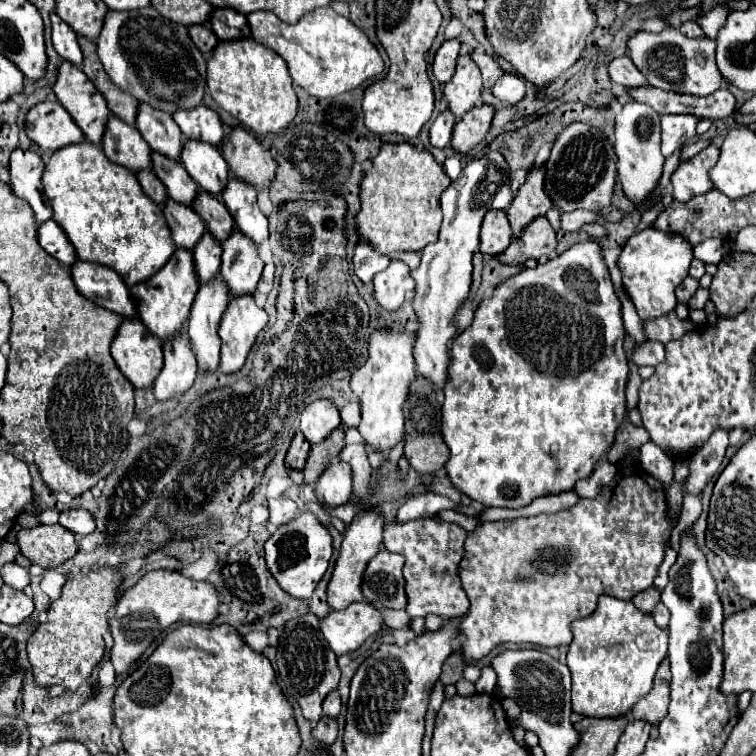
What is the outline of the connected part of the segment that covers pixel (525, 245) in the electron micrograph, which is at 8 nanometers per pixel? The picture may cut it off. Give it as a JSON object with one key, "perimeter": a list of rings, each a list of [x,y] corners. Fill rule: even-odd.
{"perimeter":[[[546,217],[534,219],[524,231],[508,245],[506,251],[498,255],[498,259],[506,265],[524,265],[526,259],[550,257],[556,251],[556,231],[548,223]]]}

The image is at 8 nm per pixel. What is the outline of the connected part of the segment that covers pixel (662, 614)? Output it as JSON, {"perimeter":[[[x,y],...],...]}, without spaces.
{"perimeter":[[[658,603],[658,605],[654,607],[652,617],[654,617],[654,621],[656,621],[656,625],[658,625],[660,629],[666,629],[666,627],[668,627],[668,619],[670,619],[670,615],[668,615],[668,609],[666,609],[662,603]]]}

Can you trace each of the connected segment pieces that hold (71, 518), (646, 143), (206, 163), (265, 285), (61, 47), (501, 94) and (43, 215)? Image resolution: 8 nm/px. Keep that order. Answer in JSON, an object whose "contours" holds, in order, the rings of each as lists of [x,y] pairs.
{"contours":[[[[70,509],[70,511],[62,511],[60,513],[60,521],[62,527],[66,527],[68,531],[72,531],[78,537],[84,537],[88,533],[92,533],[96,529],[92,515],[86,509]]],[[[626,103],[622,111],[616,115],[616,155],[618,155],[618,179],[622,181],[622,189],[630,201],[634,201],[640,209],[648,195],[656,189],[658,179],[662,175],[664,157],[660,153],[660,115],[642,103]]],[[[188,143],[184,145],[182,165],[190,173],[190,177],[210,193],[212,197],[222,197],[222,191],[228,183],[228,165],[216,147],[204,147],[204,143]]],[[[266,263],[264,265],[264,271],[262,271],[262,279],[260,279],[260,287],[258,287],[258,293],[270,293],[272,289],[272,281],[274,281],[274,263]]],[[[56,13],[50,15],[50,21],[52,21],[52,43],[56,53],[64,61],[70,61],[72,65],[82,67],[82,51],[80,51],[76,33]]],[[[504,73],[504,75],[496,81],[496,85],[492,87],[492,93],[494,93],[500,101],[506,101],[506,103],[510,103],[510,105],[516,105],[518,101],[524,99],[524,95],[526,95],[526,85],[524,85],[524,81],[522,81],[518,75],[514,75],[514,73]]],[[[16,149],[10,155],[10,177],[12,177],[12,191],[16,197],[22,197],[34,211],[38,223],[46,223],[52,219],[54,211],[44,197],[42,189],[42,173],[44,163],[38,153]]]]}

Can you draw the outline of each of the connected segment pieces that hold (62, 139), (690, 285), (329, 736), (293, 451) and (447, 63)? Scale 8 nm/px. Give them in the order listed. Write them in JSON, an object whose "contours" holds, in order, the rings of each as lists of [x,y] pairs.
{"contours":[[[[38,103],[26,115],[26,135],[40,147],[56,151],[64,145],[84,141],[82,129],[74,123],[70,113],[58,103]]],[[[686,277],[686,279],[680,283],[680,287],[676,289],[678,301],[680,301],[680,303],[688,303],[690,297],[696,293],[698,287],[700,287],[700,285],[698,285],[698,281],[696,281],[694,277]]],[[[322,717],[322,719],[318,721],[318,725],[314,727],[312,735],[314,735],[320,743],[324,743],[324,745],[332,745],[332,743],[336,741],[336,735],[338,735],[338,725],[336,725],[334,719]]],[[[298,431],[292,445],[290,445],[290,449],[288,449],[288,453],[286,453],[286,467],[296,469],[296,471],[304,471],[308,453],[310,453],[310,443]]],[[[456,39],[444,41],[442,47],[438,49],[438,53],[434,57],[434,63],[432,63],[432,71],[434,71],[434,77],[440,83],[450,81],[450,77],[454,75],[456,59],[458,59],[458,49],[460,49],[460,41],[456,41]]]]}

